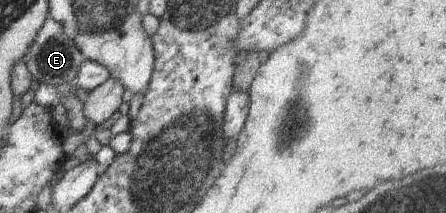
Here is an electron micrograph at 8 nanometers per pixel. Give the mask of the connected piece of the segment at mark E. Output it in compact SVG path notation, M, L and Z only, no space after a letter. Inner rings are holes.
M47 18L38 31L34 42L29 46L24 56L24 63L33 76L35 84L59 87L64 83L72 84L77 78L79 66L85 61L78 47L66 36L61 24Z

